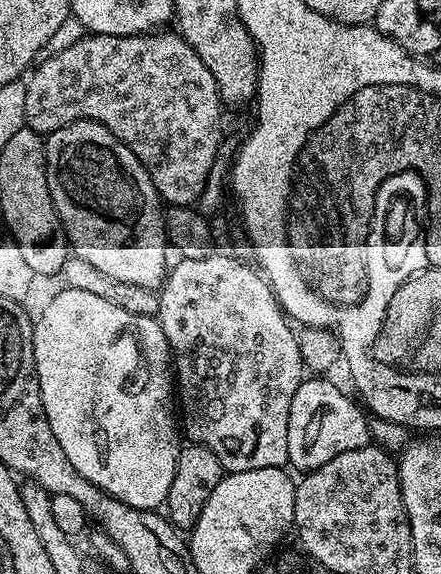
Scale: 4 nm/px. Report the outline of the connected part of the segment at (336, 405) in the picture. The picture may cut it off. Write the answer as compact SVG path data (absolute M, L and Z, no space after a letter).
M303 378L292 397L288 413L289 466L299 467L302 473L320 469L340 453L360 449L372 439L367 412L353 398L350 400L336 384L329 383L326 379L328 378Z

